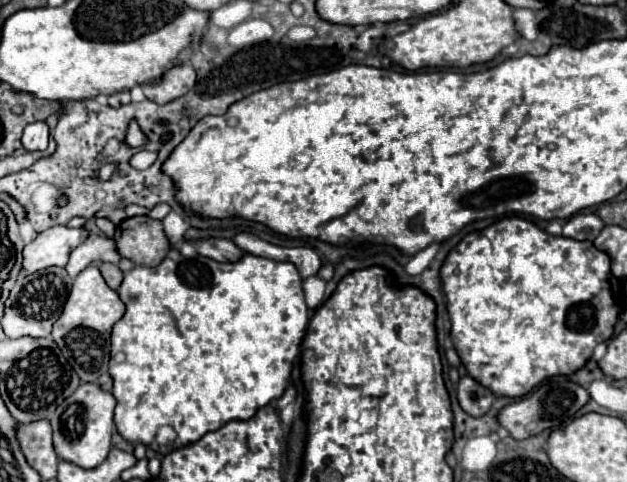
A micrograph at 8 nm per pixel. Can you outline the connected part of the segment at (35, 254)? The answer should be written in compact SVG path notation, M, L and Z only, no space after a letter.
M54 225L42 231L32 243L24 249L24 271L36 273L40 269L68 263L70 253L88 239L88 233L80 229L72 229L66 225Z

